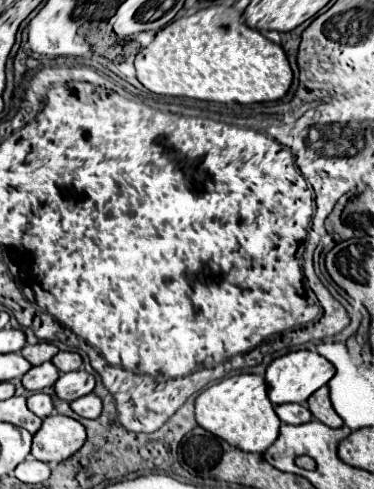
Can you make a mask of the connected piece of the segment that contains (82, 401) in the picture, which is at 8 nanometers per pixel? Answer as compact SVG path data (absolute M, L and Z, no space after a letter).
M94 393L72 401L70 407L74 413L78 413L80 417L86 417L86 419L96 419L102 413L102 401Z

